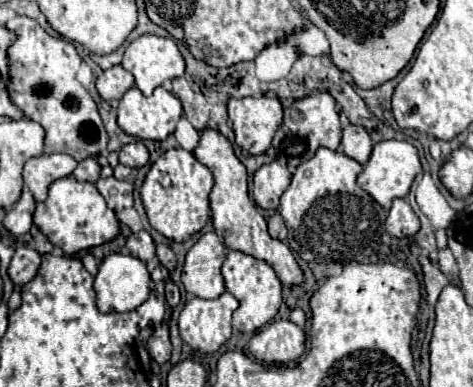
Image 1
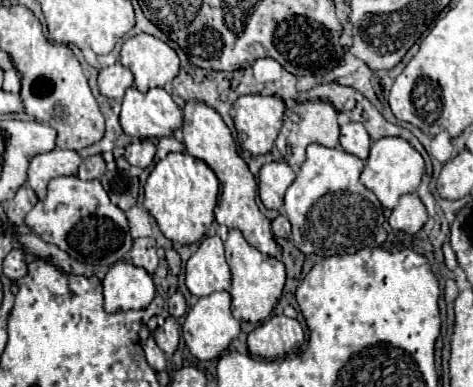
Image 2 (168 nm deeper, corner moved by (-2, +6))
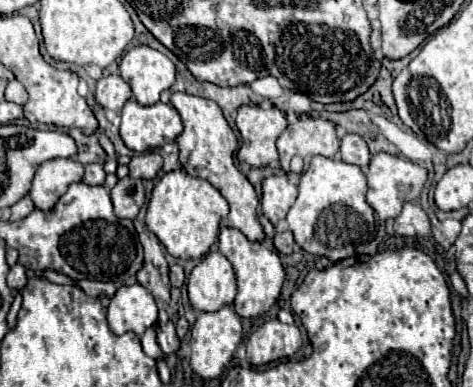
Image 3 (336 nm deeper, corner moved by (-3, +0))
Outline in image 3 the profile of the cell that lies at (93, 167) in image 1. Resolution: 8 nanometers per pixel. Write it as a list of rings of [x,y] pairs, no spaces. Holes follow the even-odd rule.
[[[88,164],[86,166],[86,174],[84,174],[84,184],[104,184],[104,178],[106,178],[106,172],[100,164]]]

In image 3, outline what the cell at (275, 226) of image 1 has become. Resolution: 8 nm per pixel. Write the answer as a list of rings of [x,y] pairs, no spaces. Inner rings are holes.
[[[278,232],[274,236],[274,246],[280,254],[292,254],[292,246],[294,246],[294,238],[292,238],[292,232]]]

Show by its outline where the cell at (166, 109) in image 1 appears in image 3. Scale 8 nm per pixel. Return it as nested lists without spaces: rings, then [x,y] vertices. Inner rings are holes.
[[[130,98],[122,108],[120,136],[134,152],[148,152],[174,142],[182,132],[180,114],[170,104],[142,106]]]

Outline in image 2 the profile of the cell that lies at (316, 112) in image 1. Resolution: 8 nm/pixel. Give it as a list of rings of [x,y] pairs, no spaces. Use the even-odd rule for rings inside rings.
[[[307,100],[307,102],[299,102],[293,108],[287,108],[283,118],[283,128],[275,140],[275,146],[283,154],[285,162],[289,162],[291,166],[301,166],[305,162],[305,148],[313,142],[323,144],[327,148],[335,148],[339,144],[337,110],[327,100]]]

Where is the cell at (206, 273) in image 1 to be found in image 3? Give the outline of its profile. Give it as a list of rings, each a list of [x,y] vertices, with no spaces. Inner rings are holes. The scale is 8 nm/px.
[[[220,252],[206,254],[196,264],[196,268],[188,278],[188,296],[190,296],[190,304],[200,312],[216,312],[222,306],[230,306],[236,296],[236,276],[232,264]]]

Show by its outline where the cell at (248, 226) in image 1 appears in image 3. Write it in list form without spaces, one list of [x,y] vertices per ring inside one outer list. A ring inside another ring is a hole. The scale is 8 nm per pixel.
[[[172,92],[170,104],[178,110],[184,122],[182,134],[176,138],[176,144],[180,148],[180,164],[182,168],[194,176],[194,178],[204,178],[208,180],[230,204],[230,214],[224,218],[224,224],[228,228],[238,228],[242,230],[250,240],[260,240],[262,238],[262,228],[256,218],[256,206],[258,198],[250,182],[242,176],[242,172],[234,164],[234,150],[238,148],[238,138],[228,126],[226,118],[222,116],[220,106],[214,100],[190,96],[186,92]]]

